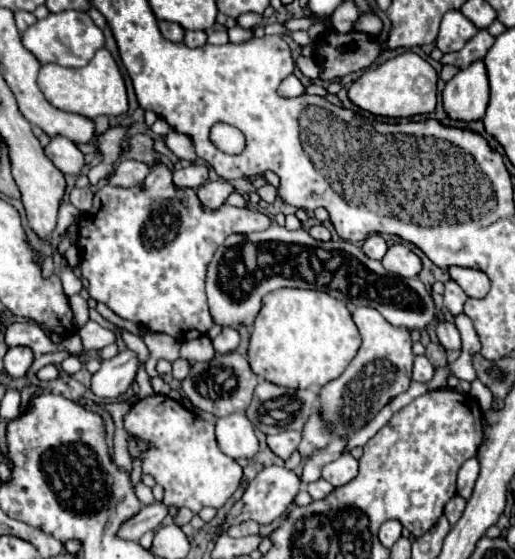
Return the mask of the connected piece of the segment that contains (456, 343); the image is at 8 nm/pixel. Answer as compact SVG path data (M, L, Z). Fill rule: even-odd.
M439 321L437 323L437 337L445 349L457 349L457 351L461 349L461 337L459 337L459 331L453 323Z

